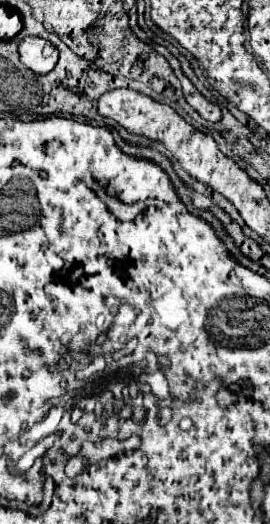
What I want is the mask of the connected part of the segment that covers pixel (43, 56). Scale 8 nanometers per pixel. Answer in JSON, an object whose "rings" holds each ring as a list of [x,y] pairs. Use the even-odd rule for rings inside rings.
{"rings":[[[29,37],[19,45],[21,63],[37,75],[47,75],[57,65],[57,47],[45,39]]]}

